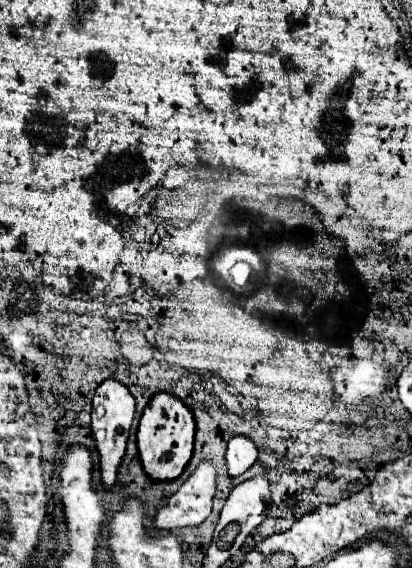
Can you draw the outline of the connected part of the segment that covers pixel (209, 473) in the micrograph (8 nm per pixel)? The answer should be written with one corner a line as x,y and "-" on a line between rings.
201,460
197,470
157,512
155,526
175,530
197,526
211,514
211,500
217,492
217,470
211,460

